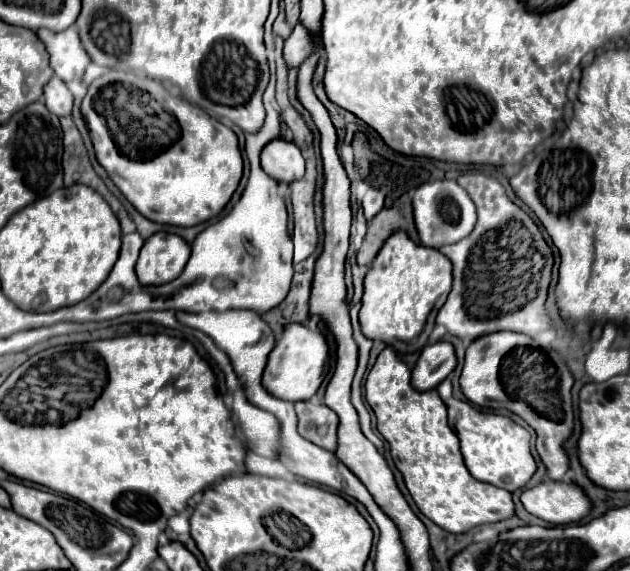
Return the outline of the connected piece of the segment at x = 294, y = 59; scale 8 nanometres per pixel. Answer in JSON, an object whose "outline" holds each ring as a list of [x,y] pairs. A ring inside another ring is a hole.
{"outline":[[[297,24],[291,32],[291,36],[285,40],[285,46],[283,46],[283,58],[285,58],[285,64],[287,68],[297,68],[301,66],[301,62],[313,52],[313,40],[309,38],[309,32]]]}

